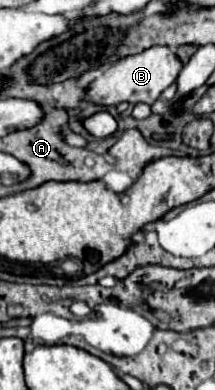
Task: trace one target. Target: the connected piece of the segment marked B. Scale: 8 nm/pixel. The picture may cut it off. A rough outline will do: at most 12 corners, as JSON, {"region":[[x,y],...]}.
{"region":[[168,47],[120,59],[88,83],[90,103],[152,105],[174,83]]}

